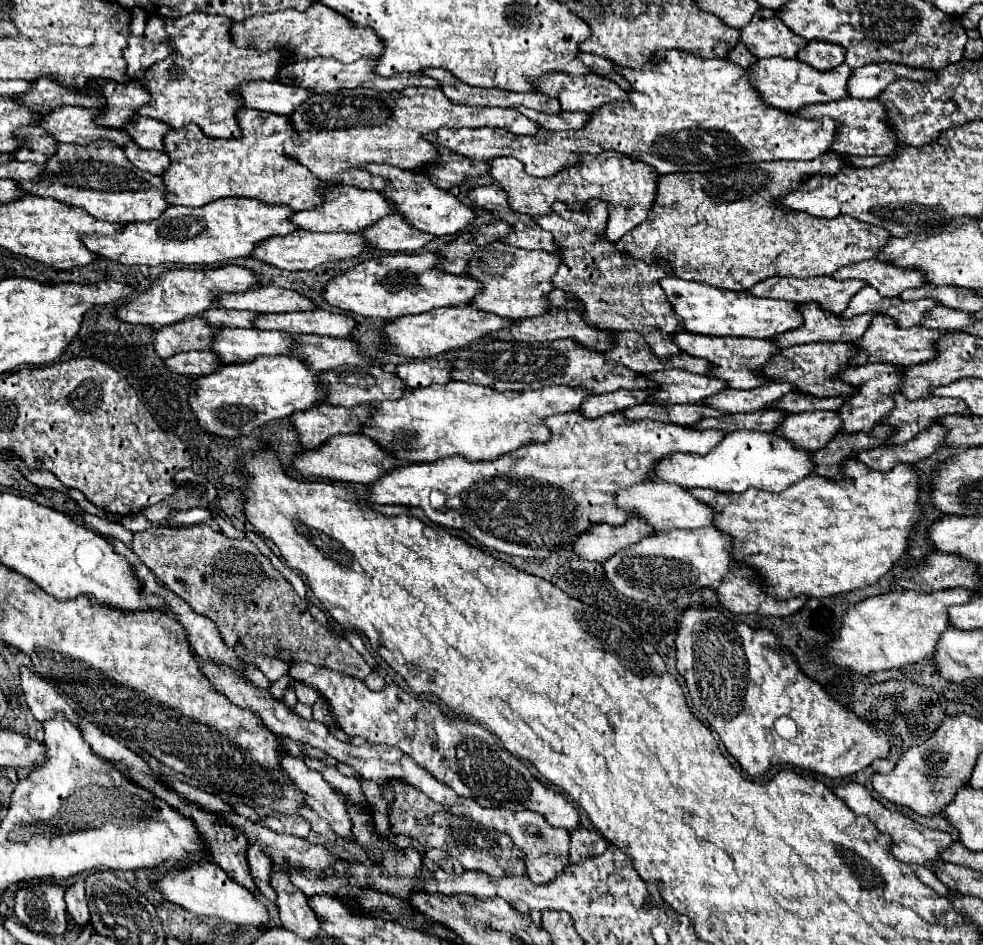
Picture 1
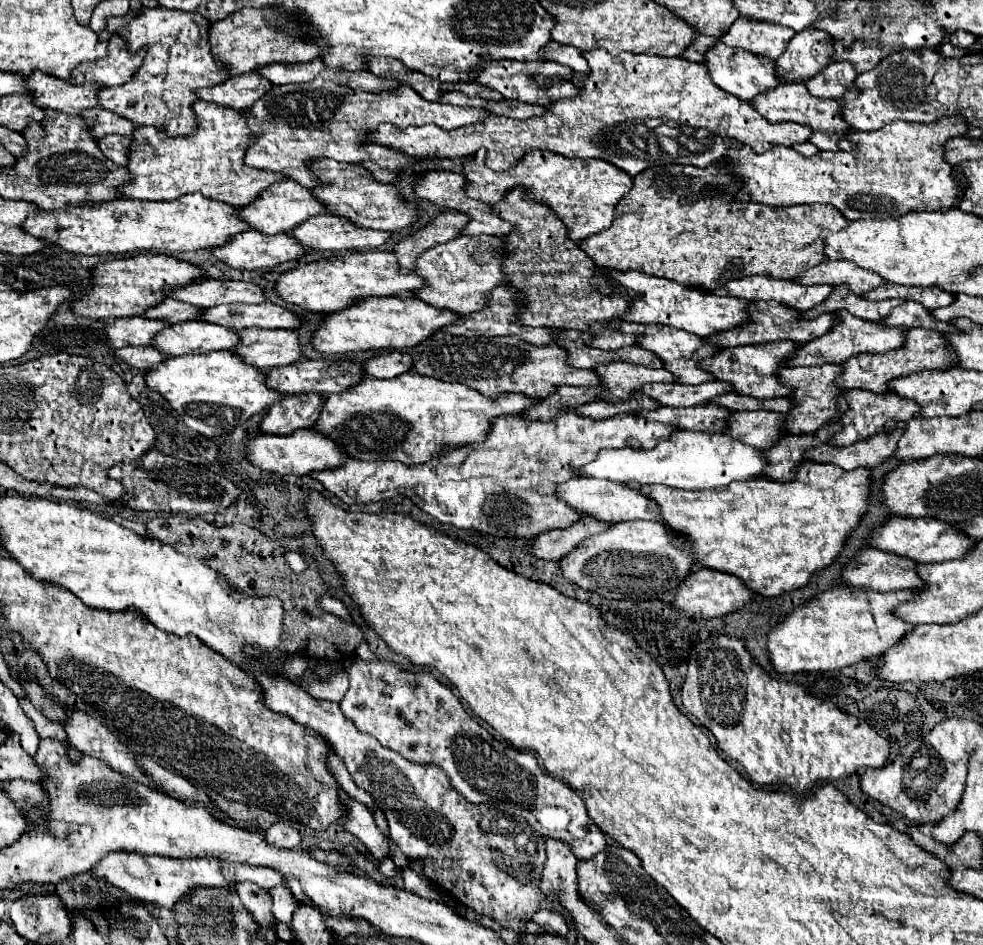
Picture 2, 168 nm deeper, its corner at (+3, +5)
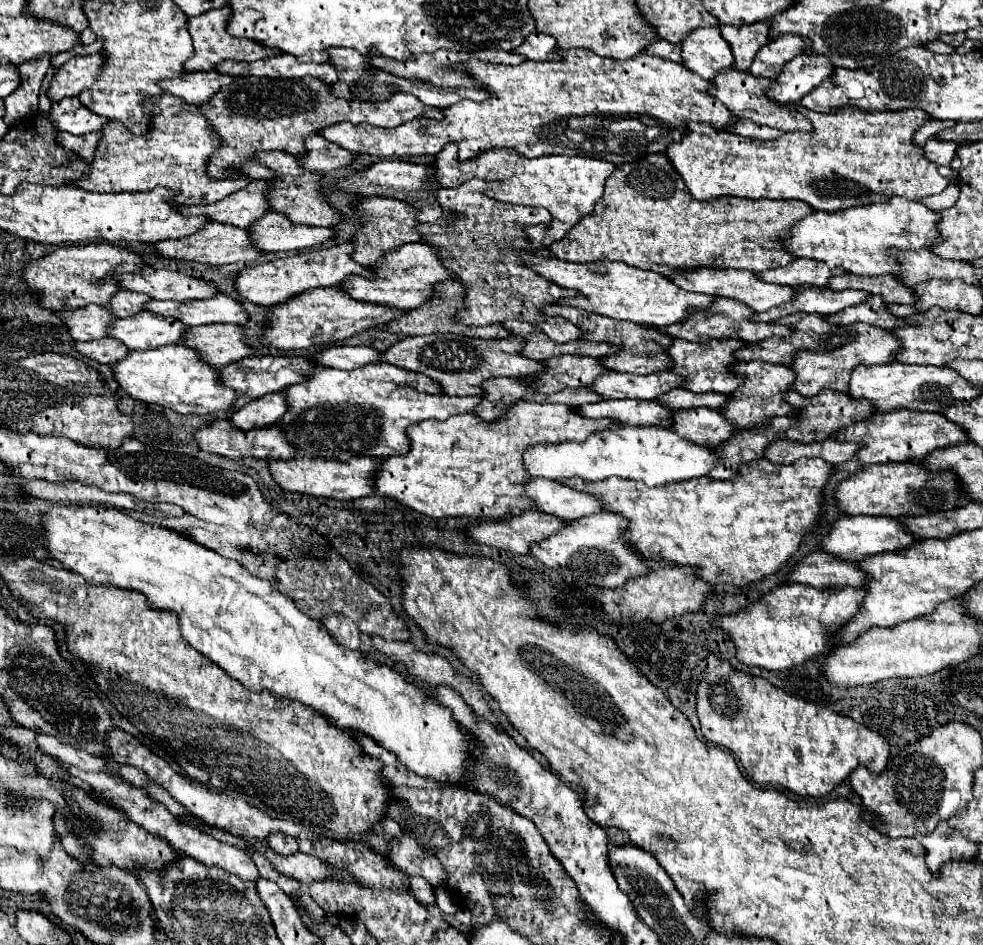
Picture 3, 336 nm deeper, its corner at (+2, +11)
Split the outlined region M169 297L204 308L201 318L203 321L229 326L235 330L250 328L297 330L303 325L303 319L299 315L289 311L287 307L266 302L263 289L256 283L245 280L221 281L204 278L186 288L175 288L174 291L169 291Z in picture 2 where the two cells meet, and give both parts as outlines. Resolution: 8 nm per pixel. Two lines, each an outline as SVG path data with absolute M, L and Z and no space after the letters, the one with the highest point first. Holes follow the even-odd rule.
M204 278L186 288L175 288L174 291L169 291L169 297L204 309L223 304L266 303L263 289L256 283L245 280L221 281Z
M223 304L204 309L203 321L229 326L235 330L250 328L297 330L303 325L303 319L289 311L287 307L261 304Z

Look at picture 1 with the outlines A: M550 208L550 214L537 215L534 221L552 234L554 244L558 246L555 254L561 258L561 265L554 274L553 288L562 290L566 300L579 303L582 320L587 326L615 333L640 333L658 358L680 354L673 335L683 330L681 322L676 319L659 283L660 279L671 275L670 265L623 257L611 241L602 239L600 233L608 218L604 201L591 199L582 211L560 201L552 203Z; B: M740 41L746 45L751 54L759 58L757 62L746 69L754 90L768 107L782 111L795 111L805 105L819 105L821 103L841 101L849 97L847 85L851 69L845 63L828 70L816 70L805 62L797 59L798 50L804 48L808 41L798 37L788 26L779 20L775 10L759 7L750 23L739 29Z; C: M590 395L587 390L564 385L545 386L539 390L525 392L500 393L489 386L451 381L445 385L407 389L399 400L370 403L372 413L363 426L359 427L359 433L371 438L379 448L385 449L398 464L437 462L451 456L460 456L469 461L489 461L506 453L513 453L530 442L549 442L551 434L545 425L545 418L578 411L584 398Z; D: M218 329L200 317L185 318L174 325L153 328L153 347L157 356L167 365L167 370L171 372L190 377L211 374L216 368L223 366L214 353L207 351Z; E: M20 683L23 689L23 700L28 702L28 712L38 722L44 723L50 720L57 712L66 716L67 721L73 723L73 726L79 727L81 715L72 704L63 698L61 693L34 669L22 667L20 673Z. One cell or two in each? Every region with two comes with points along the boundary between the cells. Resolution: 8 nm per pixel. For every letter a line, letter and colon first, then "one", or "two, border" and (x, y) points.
A: one
B: two, border (796, 57), (771, 56), (759, 59)
C: one
D: two, border (206, 350), (190, 349), (172, 354), (163, 359)
E: one

